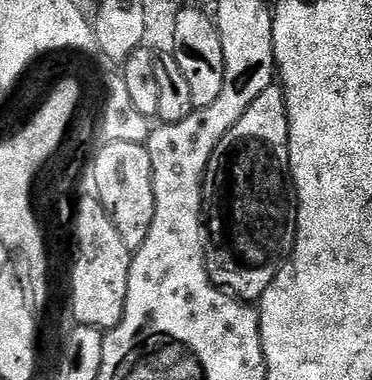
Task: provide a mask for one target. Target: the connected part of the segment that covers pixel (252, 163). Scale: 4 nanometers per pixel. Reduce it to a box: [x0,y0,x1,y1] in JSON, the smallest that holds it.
[204,84,298,300]

